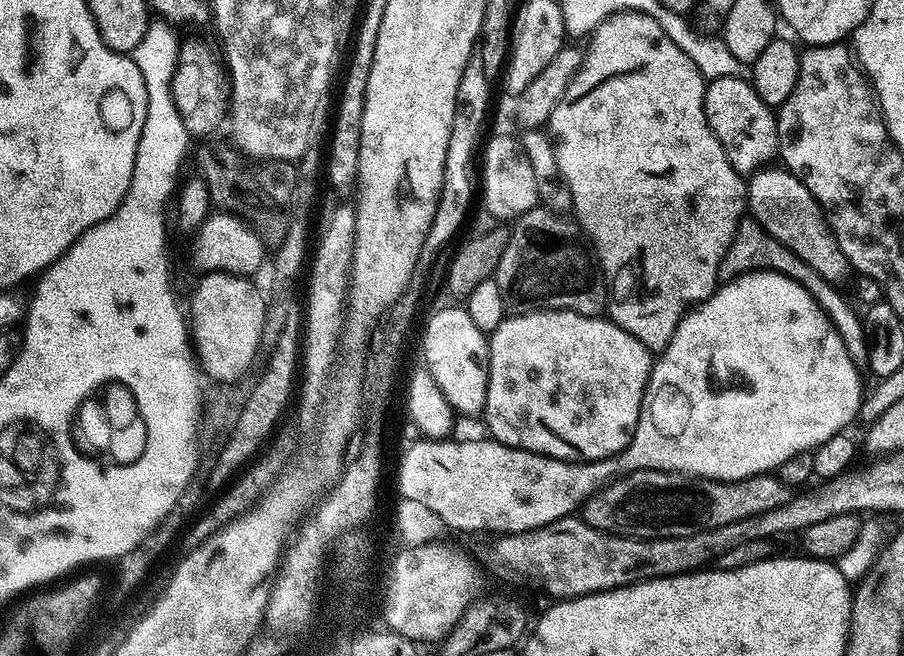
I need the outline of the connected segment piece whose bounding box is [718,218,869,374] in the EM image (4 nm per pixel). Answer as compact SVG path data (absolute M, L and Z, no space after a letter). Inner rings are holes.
M751 218L741 220L739 226L736 227L734 238L718 266L718 281L727 282L747 272L777 272L786 278L794 278L794 282L801 284L822 306L822 310L830 318L832 325L836 327L846 346L846 354L850 354L850 362L854 362L856 371L861 374L869 371L868 338L864 334L864 321L861 313L859 311L856 313L852 309L853 301L851 299L848 301L840 293L841 289L837 285L826 282L826 278L822 278L810 266L806 266L806 262L802 262L802 258L798 258L798 254L794 254L792 248L782 246L778 238L774 238L757 220Z

